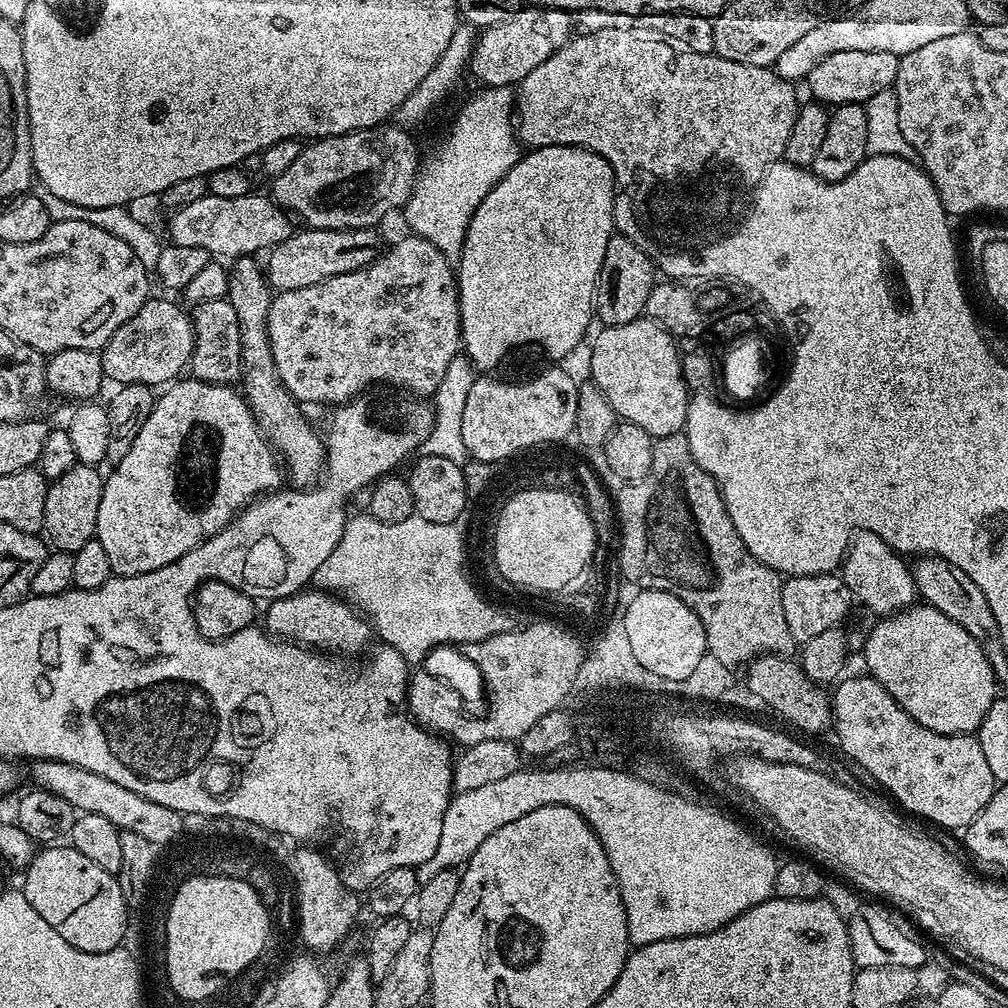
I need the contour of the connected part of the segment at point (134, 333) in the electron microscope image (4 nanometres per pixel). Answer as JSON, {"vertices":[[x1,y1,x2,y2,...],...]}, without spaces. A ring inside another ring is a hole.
{"vertices":[[149,298,114,334,100,352,100,361,105,377,113,380,113,385,146,384,149,386,167,385,189,367,192,351,196,349,196,334,192,327,192,318,183,312,172,300]]}

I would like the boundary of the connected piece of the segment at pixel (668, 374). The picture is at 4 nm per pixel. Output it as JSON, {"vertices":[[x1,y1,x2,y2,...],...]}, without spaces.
{"vertices":[[641,318,625,324,609,324,599,329,601,332,592,340,592,357,588,360,588,368,592,371,591,383,597,384,606,394,606,402,614,406,617,417,621,421,642,426,653,438,675,436,681,431,688,413,690,389,684,380,684,366,681,349,676,349,677,341,653,320]]}

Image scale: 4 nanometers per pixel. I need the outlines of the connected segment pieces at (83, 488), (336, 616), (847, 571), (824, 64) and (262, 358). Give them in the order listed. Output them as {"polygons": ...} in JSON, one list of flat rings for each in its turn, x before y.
{"polygons":[[[77,462,70,470,48,485,46,494,46,514,43,535,47,543,57,552,77,552,96,535,98,502,102,502,105,477,101,469,91,464]],[[301,590,292,593,291,596,282,596,273,601,268,608,268,613,265,616,263,613,262,616,262,620,268,623,267,631,273,637,291,638,301,646,323,650,328,654,343,654,348,658,352,658,355,652,363,653,369,647,369,621,358,614,357,609,353,608,347,600,342,600,323,590]],[[859,531,853,535,848,553,844,555,842,575,853,597,876,613,877,617,883,618,917,603,918,593,914,586,912,569,904,563,905,557,886,542,882,542,878,534]],[[842,50,838,54,830,54,830,58,822,58,814,70,806,78,808,92,813,101,825,106,837,104,862,104,881,90,892,88,898,78,900,57,886,54,886,50]],[[255,255,237,256,231,261,228,268,228,295,227,299,230,306,234,306,234,314,238,314,238,328,242,334,242,395,248,402,248,407,252,409,252,415,256,418,261,432,268,439,269,444,278,453,279,459,282,461,283,467,286,469,286,480,288,480,293,489,307,490,321,479,322,473,326,468,326,452,322,447,322,436,312,429,307,418,304,417,305,409,292,397,290,390,286,390,286,386,282,382,282,378,278,378,278,370,274,366,274,354,270,350,270,338,268,337,268,315,270,314,270,306,274,295,273,289,270,287,265,269,262,267]]]}

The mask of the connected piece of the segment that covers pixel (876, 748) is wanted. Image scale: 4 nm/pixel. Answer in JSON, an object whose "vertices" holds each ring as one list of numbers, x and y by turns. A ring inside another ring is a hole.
{"vertices":[[847,676,835,685,831,693,832,723,841,750,862,771,869,772,893,796,891,799,905,813,913,812,914,815,921,816,932,824,941,824,944,828,967,829,972,819,984,809,986,802,990,802,998,787,998,782,994,774,990,774,990,766,982,754,979,739,972,734,951,736,926,730,926,726,910,718,910,714,906,714,906,710,902,710,902,706,898,706,898,702,890,698,888,691,873,676]]}

